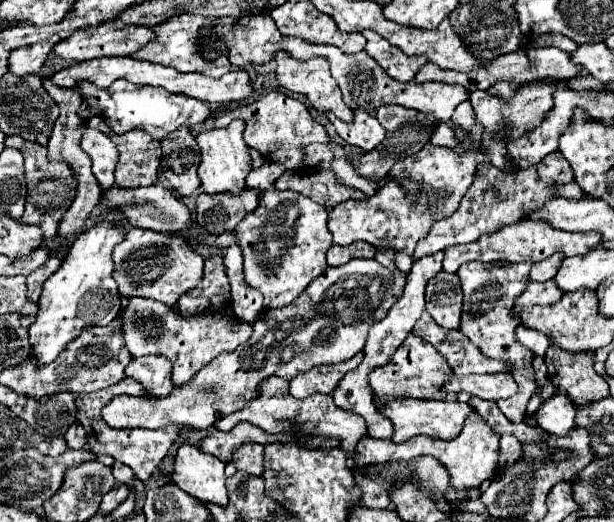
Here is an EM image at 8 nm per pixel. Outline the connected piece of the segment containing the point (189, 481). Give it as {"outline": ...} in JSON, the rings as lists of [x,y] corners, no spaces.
{"outline":[[[181,444],[175,456],[173,482],[197,500],[197,504],[217,504],[227,506],[229,496],[225,488],[225,464],[211,456],[203,454],[199,446]]]}

